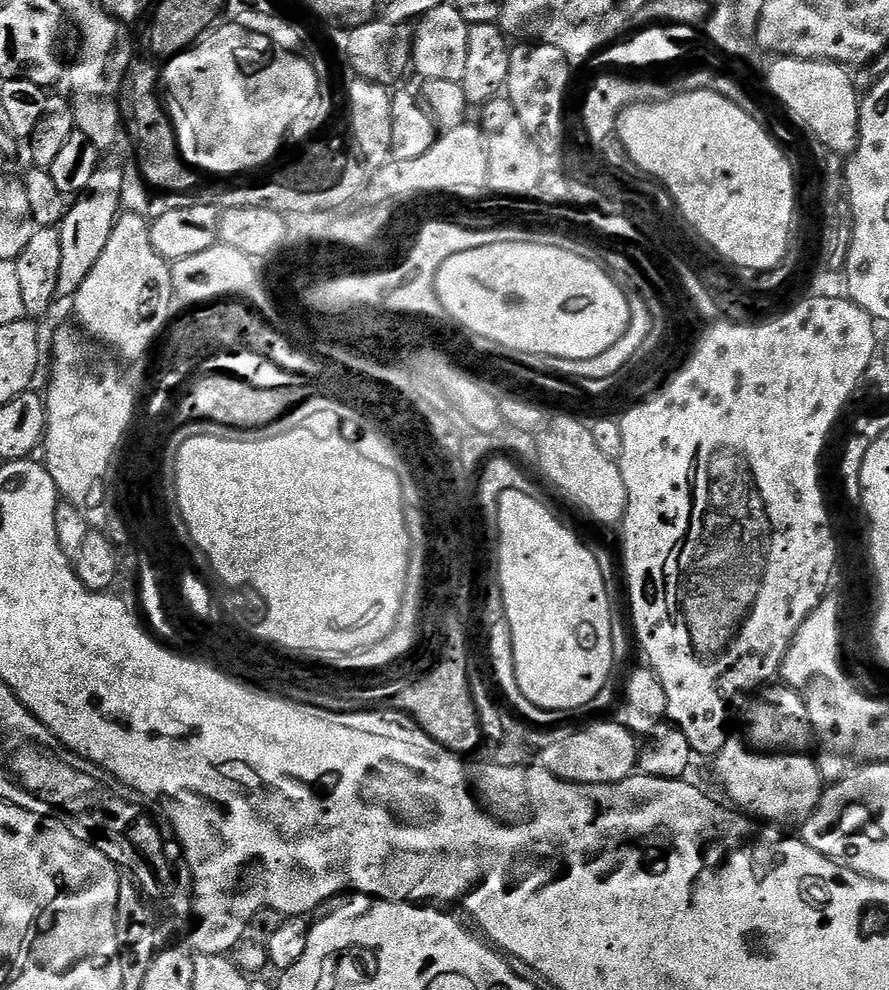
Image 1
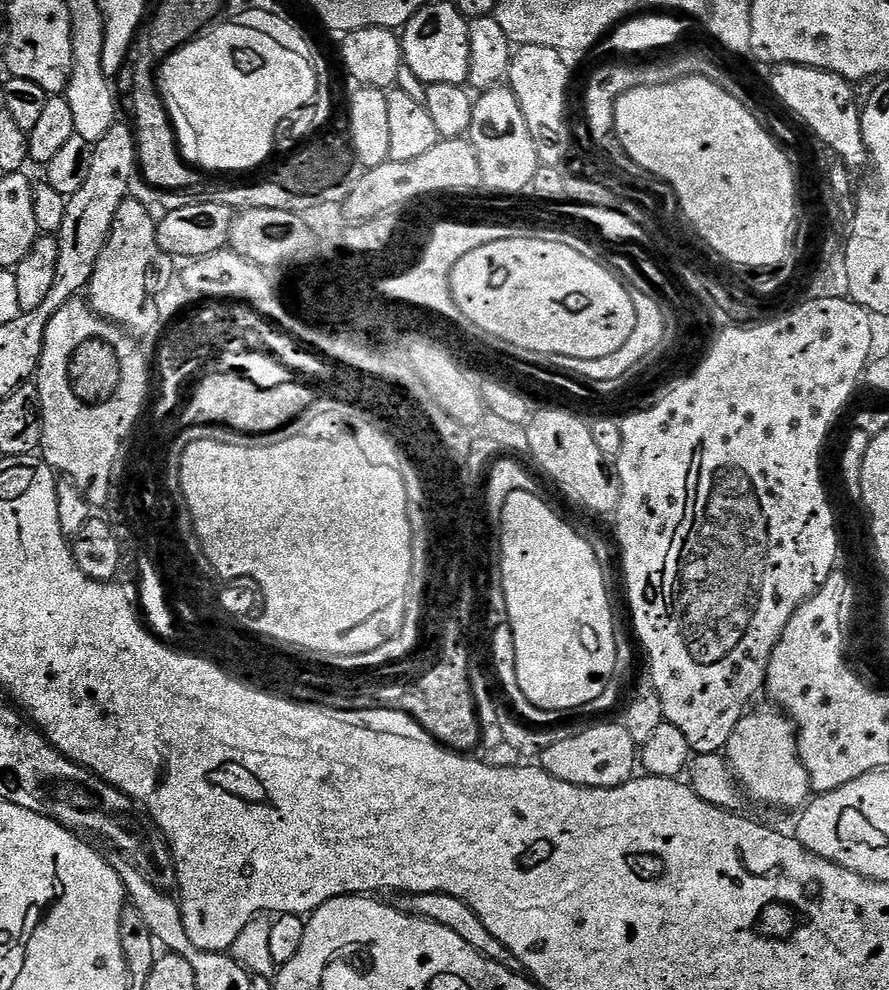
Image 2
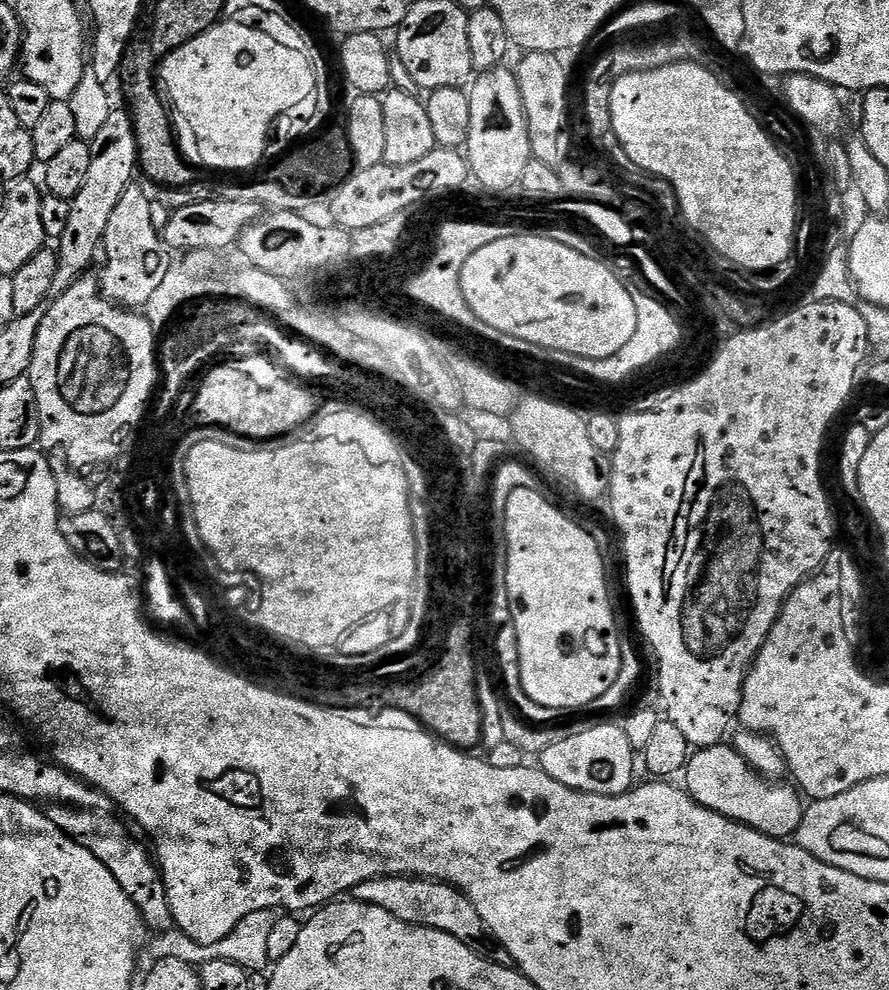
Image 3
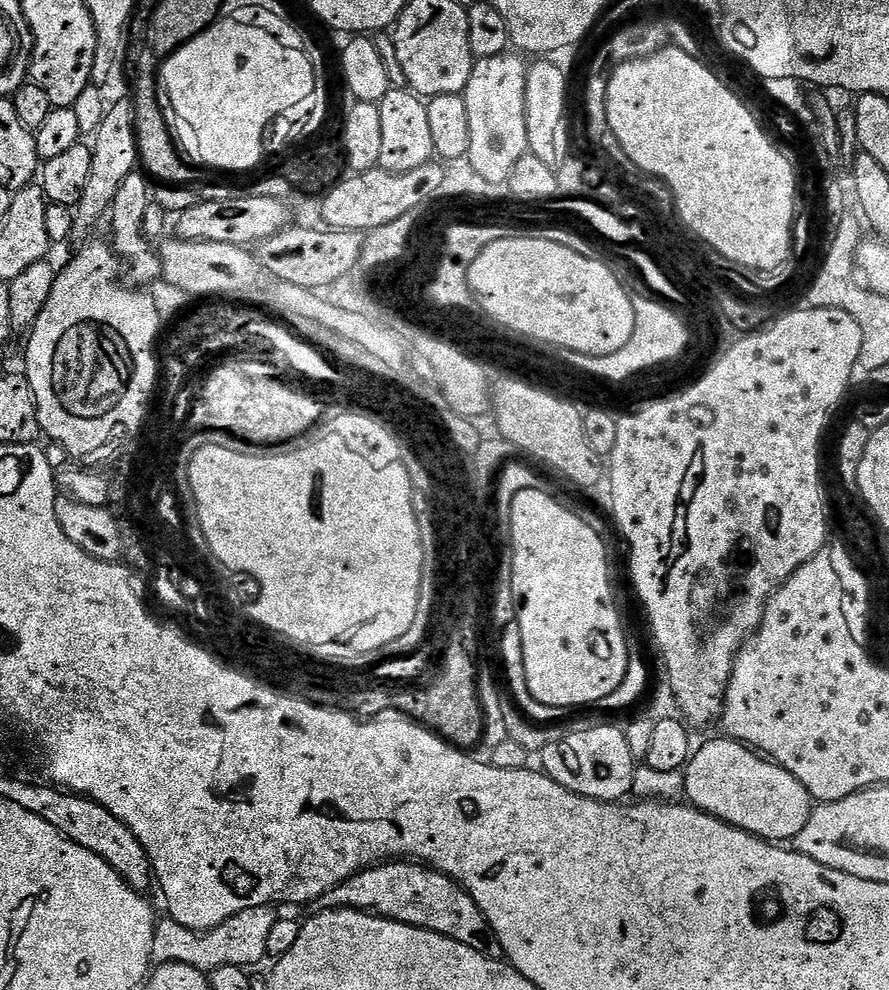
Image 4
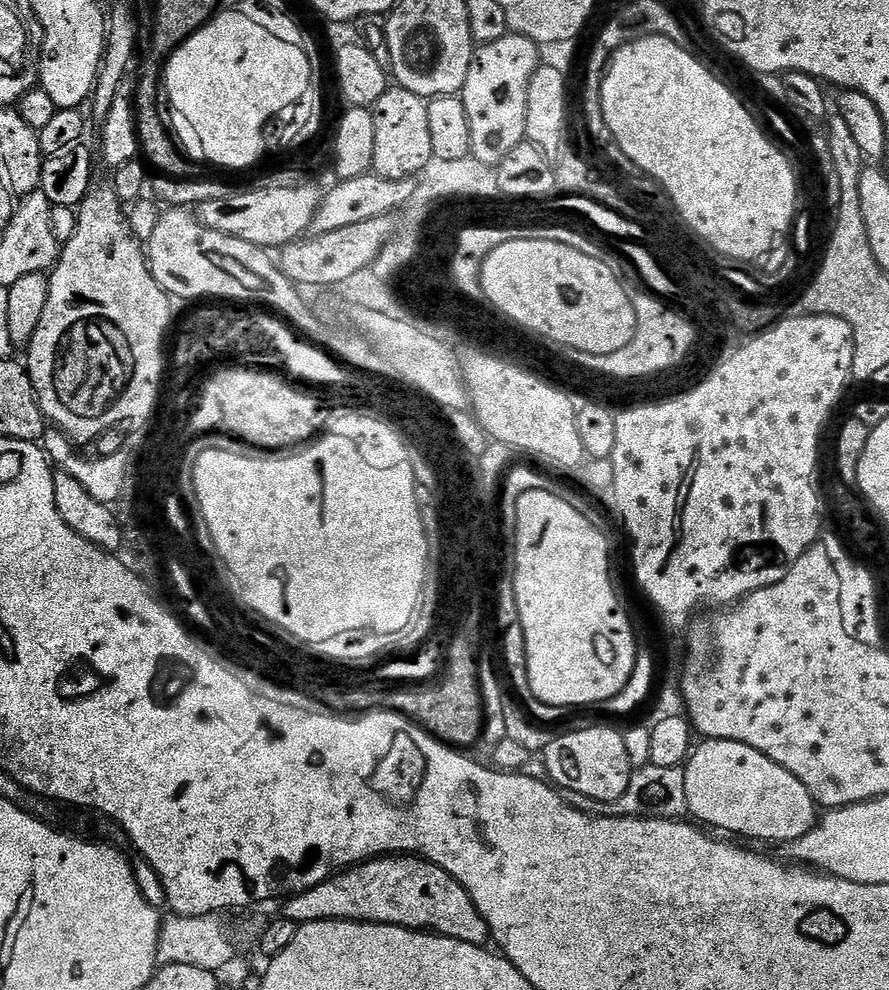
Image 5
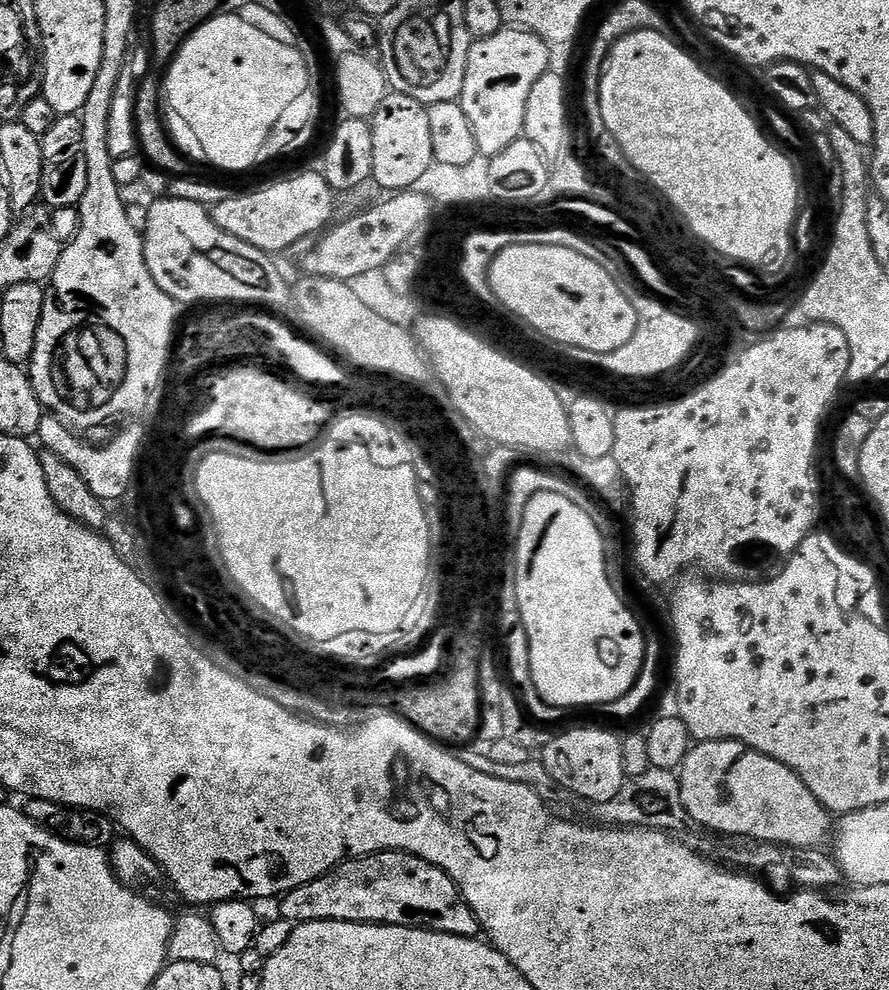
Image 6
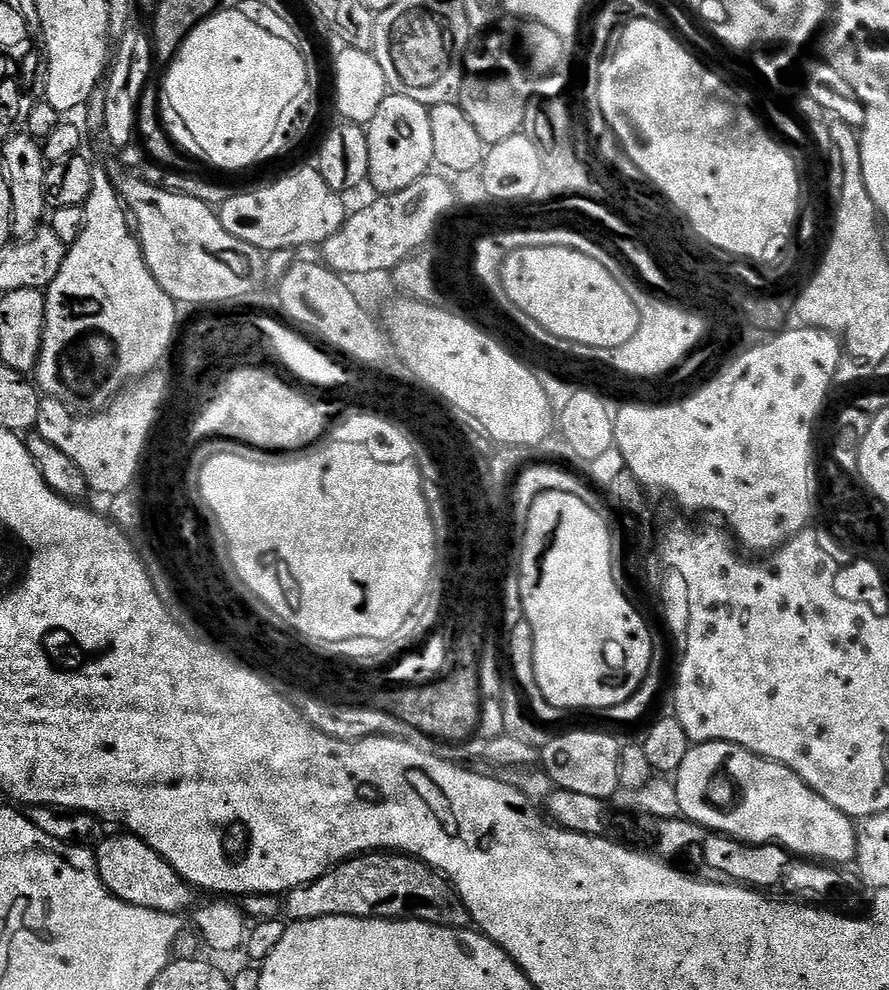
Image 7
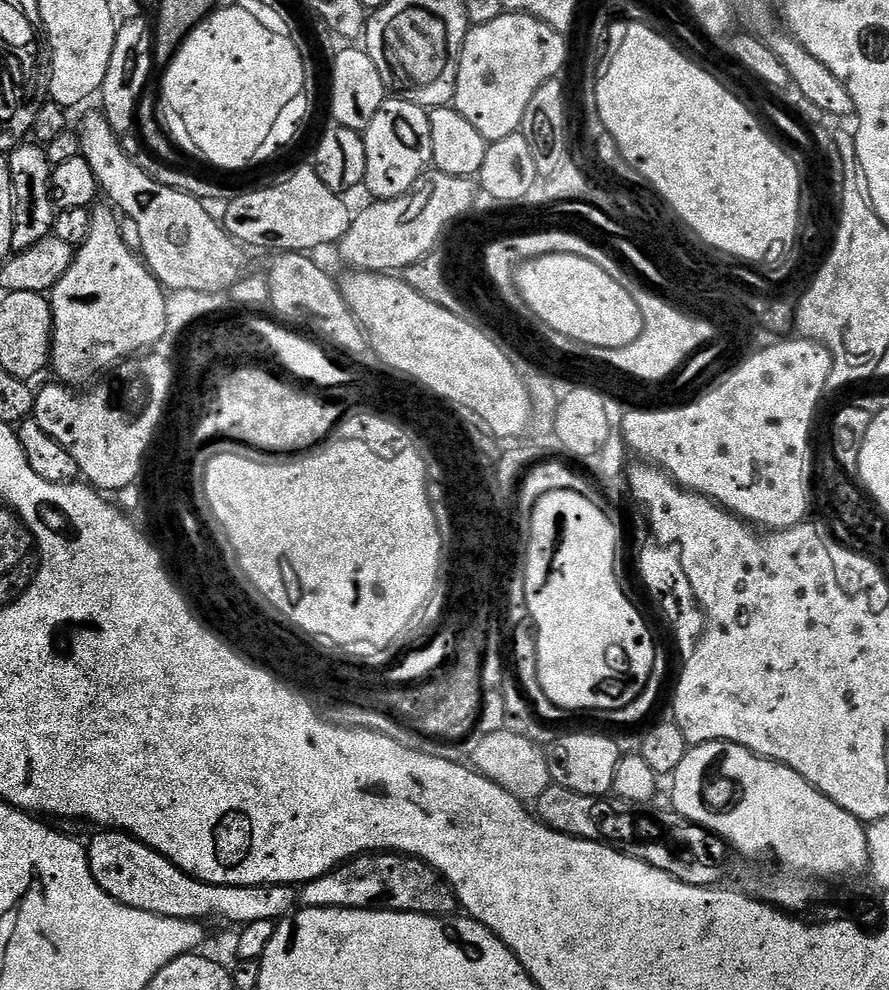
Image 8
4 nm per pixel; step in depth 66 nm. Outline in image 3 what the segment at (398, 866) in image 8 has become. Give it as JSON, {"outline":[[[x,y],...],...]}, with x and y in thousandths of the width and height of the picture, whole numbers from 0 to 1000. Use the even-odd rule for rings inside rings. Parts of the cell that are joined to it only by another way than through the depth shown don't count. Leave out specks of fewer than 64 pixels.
{"outline":[[[431,885],[416,887],[416,891],[407,891],[398,895],[395,908],[425,915],[434,919],[434,923],[443,923],[458,933],[475,935],[484,939],[497,939],[497,943],[506,943],[506,947],[515,947],[520,956],[529,956],[533,964],[547,968],[553,974],[564,974],[570,978],[580,978],[578,968],[574,968],[574,960],[556,947],[556,943],[542,931],[542,923],[533,919],[533,911],[524,903],[520,903],[508,893],[498,893],[496,889],[478,889],[476,885]]]}

